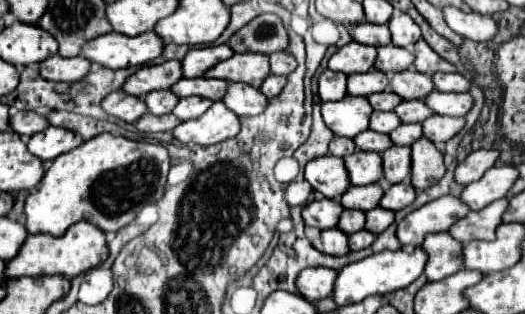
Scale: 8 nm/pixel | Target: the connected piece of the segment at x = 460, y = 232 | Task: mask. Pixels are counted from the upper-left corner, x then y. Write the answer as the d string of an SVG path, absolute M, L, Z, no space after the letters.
M501 198L479 212L469 212L449 228L449 234L461 244L467 244L471 240L493 240L495 228L501 224L501 214L507 210L507 206L509 200Z

